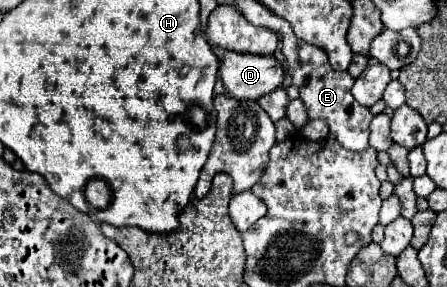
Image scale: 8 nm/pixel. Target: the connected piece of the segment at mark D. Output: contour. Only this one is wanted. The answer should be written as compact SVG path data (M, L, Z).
M228 51L220 63L226 93L236 99L258 99L276 91L284 81L284 67L274 55L244 55Z

